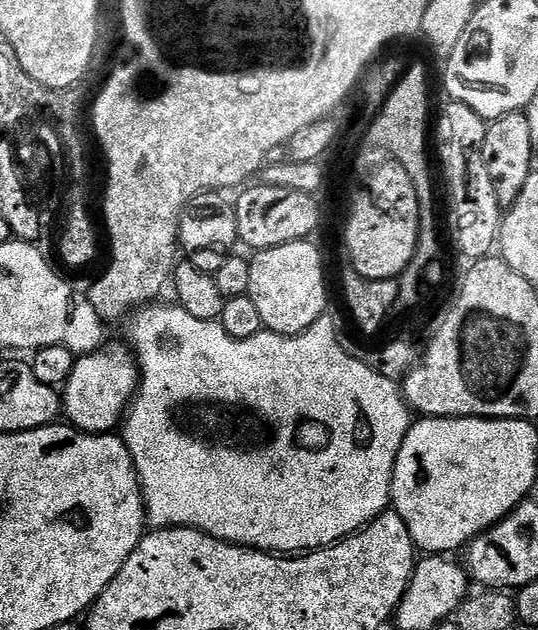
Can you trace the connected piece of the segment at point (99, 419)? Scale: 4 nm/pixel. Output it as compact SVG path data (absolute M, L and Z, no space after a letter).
M126 343L110 344L98 352L80 355L73 366L73 374L69 374L61 392L66 419L81 432L114 433L139 390L141 369L134 351Z

